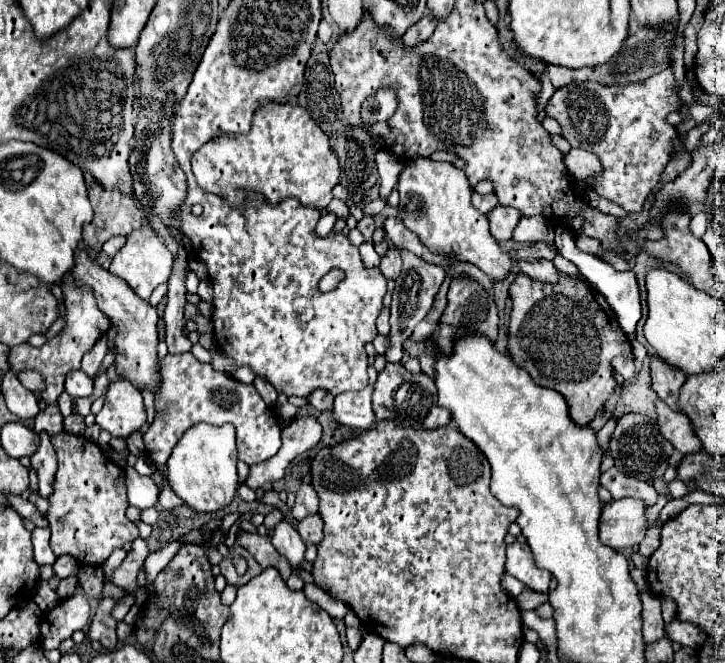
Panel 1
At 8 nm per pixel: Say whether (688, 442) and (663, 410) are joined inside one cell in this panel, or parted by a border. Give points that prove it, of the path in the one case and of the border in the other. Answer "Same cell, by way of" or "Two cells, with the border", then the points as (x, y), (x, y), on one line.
Same cell, by way of (688, 439)

